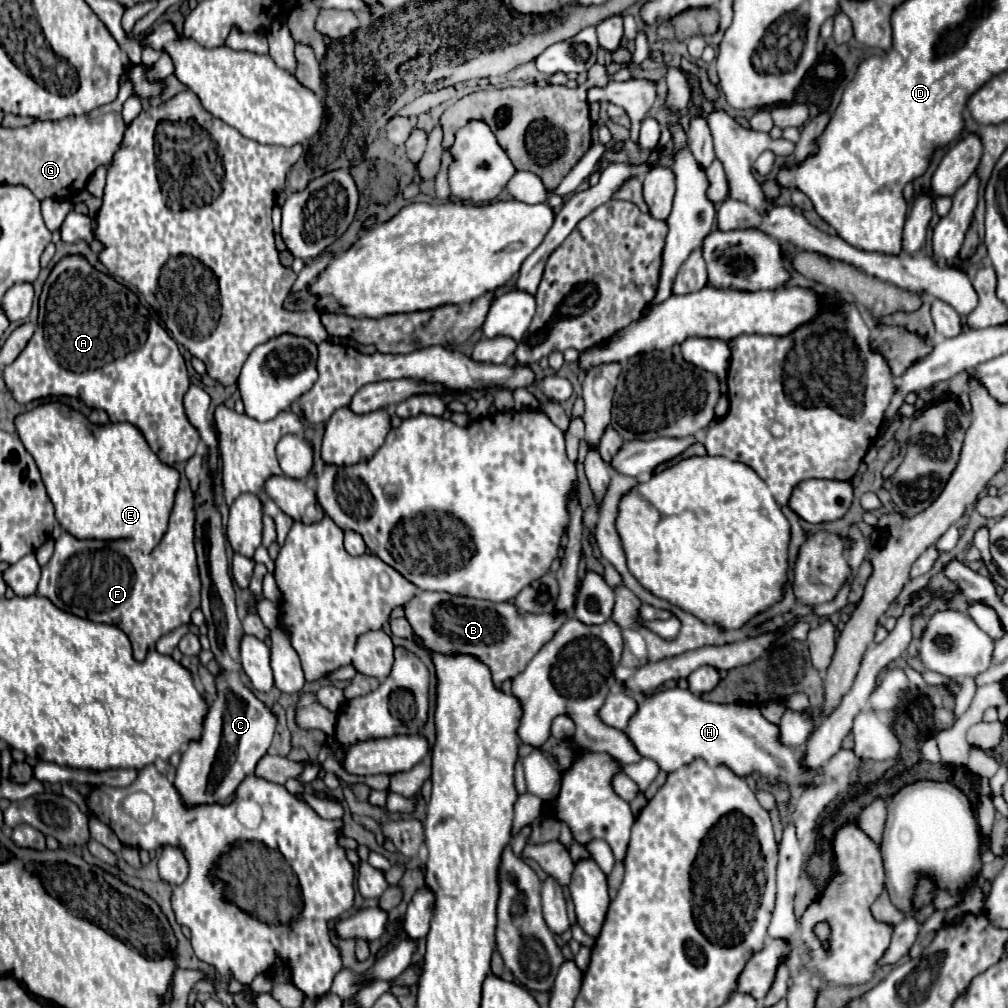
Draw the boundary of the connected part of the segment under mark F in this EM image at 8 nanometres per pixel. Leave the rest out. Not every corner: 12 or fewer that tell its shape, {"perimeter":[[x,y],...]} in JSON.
{"perimeter":[[194,494],[150,554],[56,540],[40,596],[134,658],[200,608]]}

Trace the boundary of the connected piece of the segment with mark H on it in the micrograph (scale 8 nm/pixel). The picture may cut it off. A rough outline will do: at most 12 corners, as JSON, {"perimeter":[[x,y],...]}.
{"perimeter":[[646,696],[626,736],[674,772],[694,758],[790,786],[814,772],[750,704]]}

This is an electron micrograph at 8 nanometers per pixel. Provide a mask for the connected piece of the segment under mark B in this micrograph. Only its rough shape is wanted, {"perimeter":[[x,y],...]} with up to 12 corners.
{"perimeter":[[418,592],[424,646],[480,658],[494,684],[520,674],[566,614]]}

